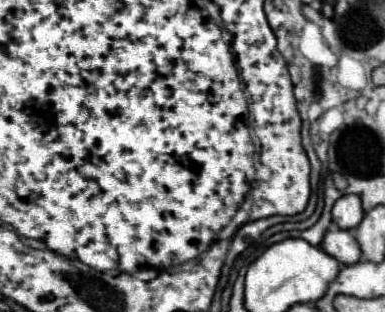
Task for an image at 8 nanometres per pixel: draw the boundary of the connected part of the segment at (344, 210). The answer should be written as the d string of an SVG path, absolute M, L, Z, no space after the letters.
M343 195L335 205L333 205L333 223L339 229L355 229L361 219L363 219L363 207L361 199L357 195Z

